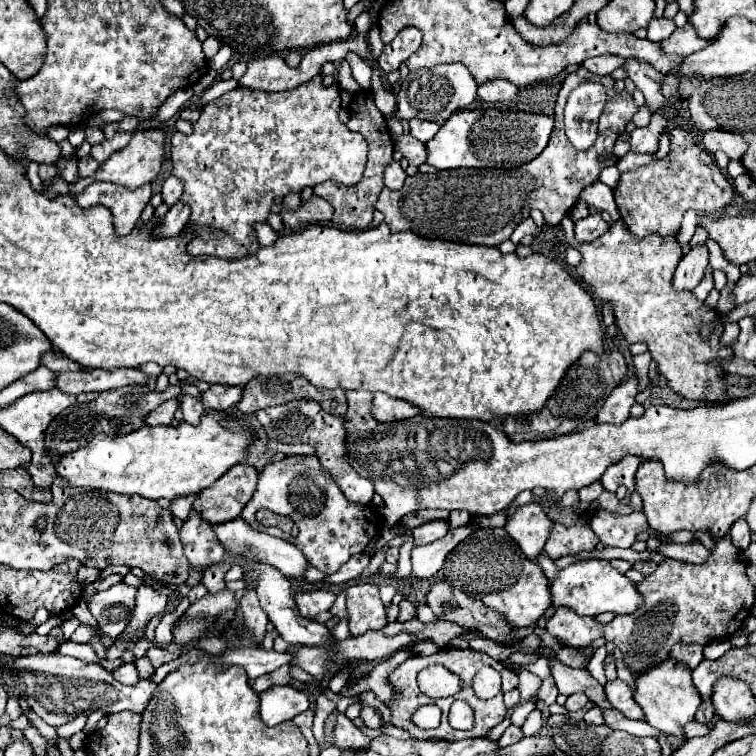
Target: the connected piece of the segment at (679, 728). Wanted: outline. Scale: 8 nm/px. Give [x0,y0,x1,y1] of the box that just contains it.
[634,658,702,736]

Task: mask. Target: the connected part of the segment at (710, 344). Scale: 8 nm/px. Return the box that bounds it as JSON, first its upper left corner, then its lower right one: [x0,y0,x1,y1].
[562,216,734,406]

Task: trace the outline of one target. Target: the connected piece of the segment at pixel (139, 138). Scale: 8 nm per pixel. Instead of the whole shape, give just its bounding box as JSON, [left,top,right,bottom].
[74,128,164,192]

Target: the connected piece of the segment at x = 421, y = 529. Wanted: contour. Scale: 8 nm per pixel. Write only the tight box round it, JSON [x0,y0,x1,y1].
[412,520,448,546]

